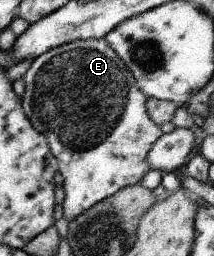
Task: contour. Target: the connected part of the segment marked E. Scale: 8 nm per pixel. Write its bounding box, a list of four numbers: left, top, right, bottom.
[22,38,163,223]

